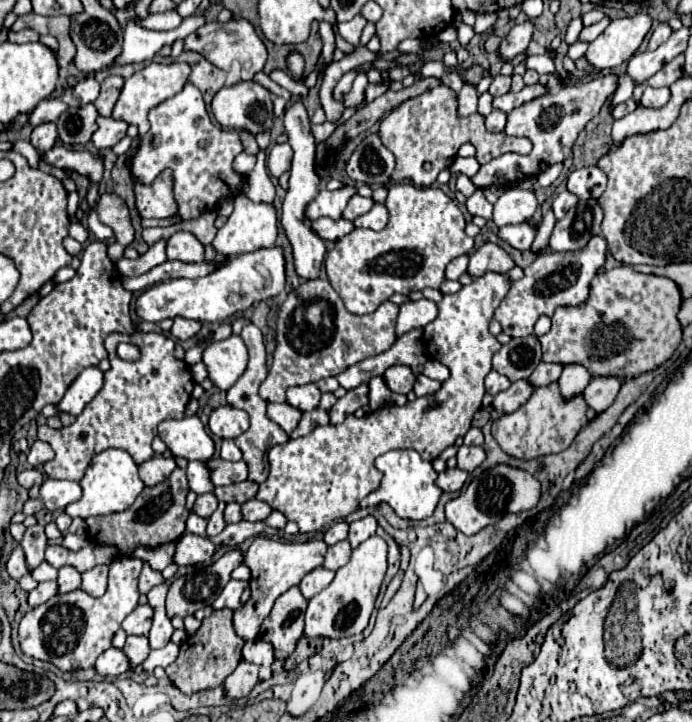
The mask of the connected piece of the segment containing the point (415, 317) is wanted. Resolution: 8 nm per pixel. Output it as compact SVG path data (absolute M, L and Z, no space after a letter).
M422 298L418 302L406 302L400 306L400 314L398 314L398 324L396 324L396 338L400 338L402 334L414 330L414 328L422 328L428 322L432 322L438 314L438 308L434 302Z

